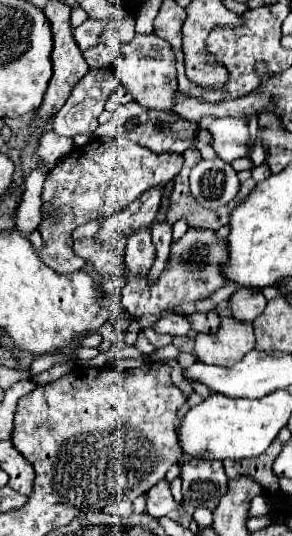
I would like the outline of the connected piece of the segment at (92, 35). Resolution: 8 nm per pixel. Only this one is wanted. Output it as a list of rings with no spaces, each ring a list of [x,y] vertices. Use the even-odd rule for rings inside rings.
[[[88,18],[82,26],[74,28],[74,38],[76,38],[76,42],[78,42],[78,46],[82,50],[88,50],[88,48],[94,48],[94,46],[98,46],[102,42],[98,38],[100,36],[100,30],[102,30],[102,20],[100,22],[94,20],[94,26],[92,26],[92,22]]]

